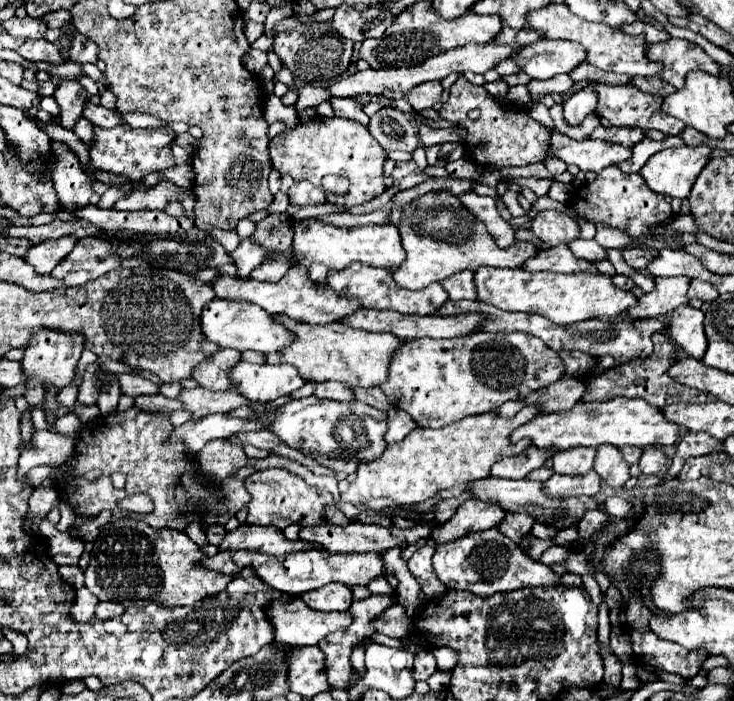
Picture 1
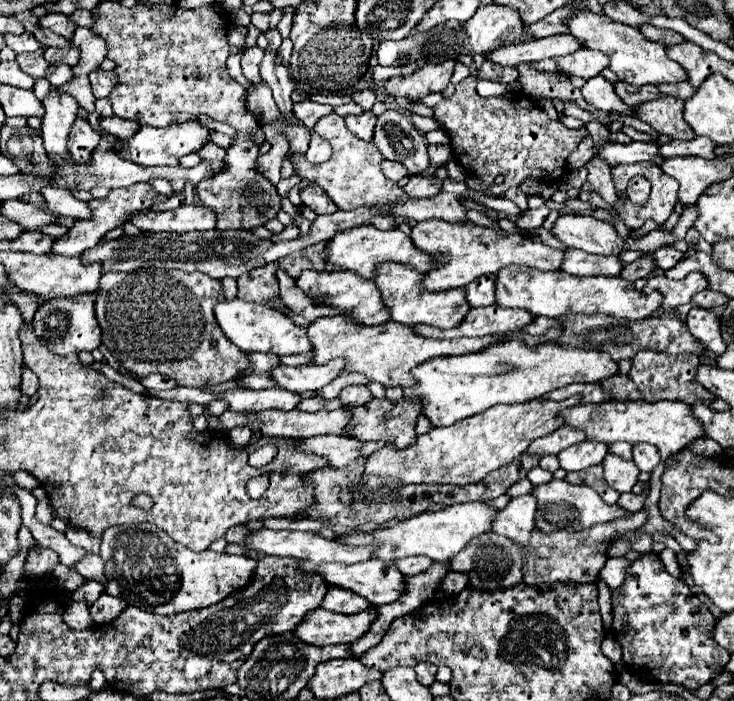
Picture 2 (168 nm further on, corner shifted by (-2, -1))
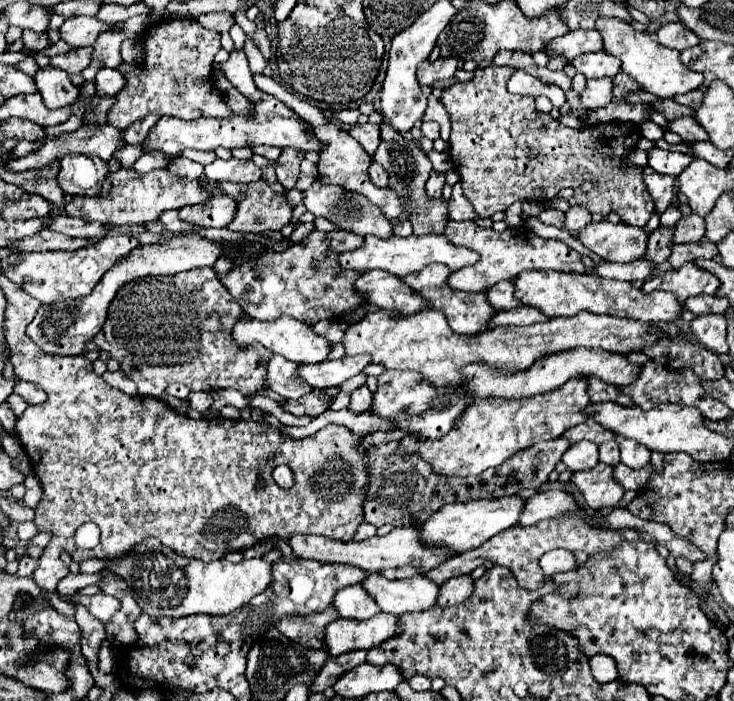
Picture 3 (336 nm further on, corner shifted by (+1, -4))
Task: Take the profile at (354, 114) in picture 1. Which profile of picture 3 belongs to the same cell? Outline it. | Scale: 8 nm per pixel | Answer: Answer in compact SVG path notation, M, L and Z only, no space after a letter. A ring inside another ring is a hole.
M354 125L350 135L362 145L362 149L368 153L368 155L374 155L378 145L380 145L380 127L378 125Z

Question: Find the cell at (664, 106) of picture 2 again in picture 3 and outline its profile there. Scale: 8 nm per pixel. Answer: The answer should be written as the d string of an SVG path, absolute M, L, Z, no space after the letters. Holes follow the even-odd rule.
M684 117L684 119L676 119L670 125L670 131L678 133L684 143L698 143L698 141L708 141L708 133L704 131L704 127L700 127L696 123L696 119L692 117Z

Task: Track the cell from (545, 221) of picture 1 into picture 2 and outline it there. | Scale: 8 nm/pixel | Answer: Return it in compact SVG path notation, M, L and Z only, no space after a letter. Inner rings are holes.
M559 216L551 232L567 248L579 248L591 254L619 254L623 240L609 222L591 216Z

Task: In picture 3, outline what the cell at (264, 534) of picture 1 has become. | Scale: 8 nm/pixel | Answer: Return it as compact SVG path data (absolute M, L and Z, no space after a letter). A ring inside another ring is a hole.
M398 527L398 529L392 529L384 537L374 535L364 541L348 541L348 543L334 541L328 537L318 537L318 535L294 535L290 539L290 547L292 547L294 555L302 557L302 559L316 559L316 561L324 561L324 563L348 563L348 565L356 565L356 567L362 567L372 573L388 569L388 567L404 567L404 565L414 565L420 573L428 573L454 555L454 551L450 551L446 547L424 545L420 539L418 527Z

